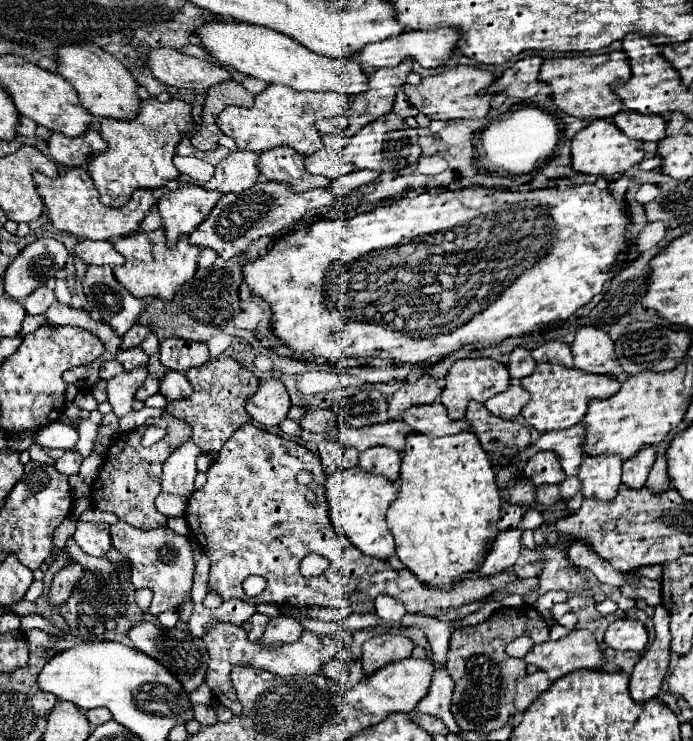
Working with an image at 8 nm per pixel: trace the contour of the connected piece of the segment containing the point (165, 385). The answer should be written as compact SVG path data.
M168 372L160 382L160 394L168 400L188 398L192 394L192 384L188 384L186 374L182 372Z

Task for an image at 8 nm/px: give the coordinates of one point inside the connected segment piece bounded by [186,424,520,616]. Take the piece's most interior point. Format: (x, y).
(251, 517)

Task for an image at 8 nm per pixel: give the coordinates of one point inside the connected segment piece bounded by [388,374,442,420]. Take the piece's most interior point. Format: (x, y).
(425, 390)

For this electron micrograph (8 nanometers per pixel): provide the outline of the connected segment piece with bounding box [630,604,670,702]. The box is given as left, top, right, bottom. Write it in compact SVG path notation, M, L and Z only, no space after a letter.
M658 604L652 616L655 630L654 642L642 654L634 672L630 674L630 694L636 702L648 702L658 696L662 678L668 672L668 656L670 656L670 616L668 610Z

